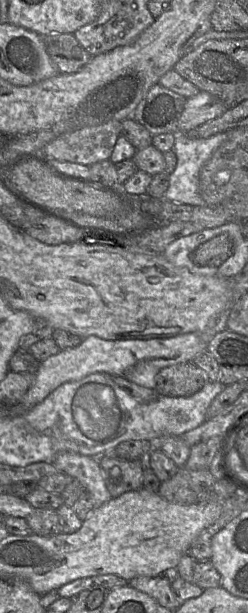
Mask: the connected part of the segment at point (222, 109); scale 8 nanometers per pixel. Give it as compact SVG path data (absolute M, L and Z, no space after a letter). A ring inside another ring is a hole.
M207 92L187 98L184 110L177 122L175 133L188 133L204 123L222 116L229 108Z

